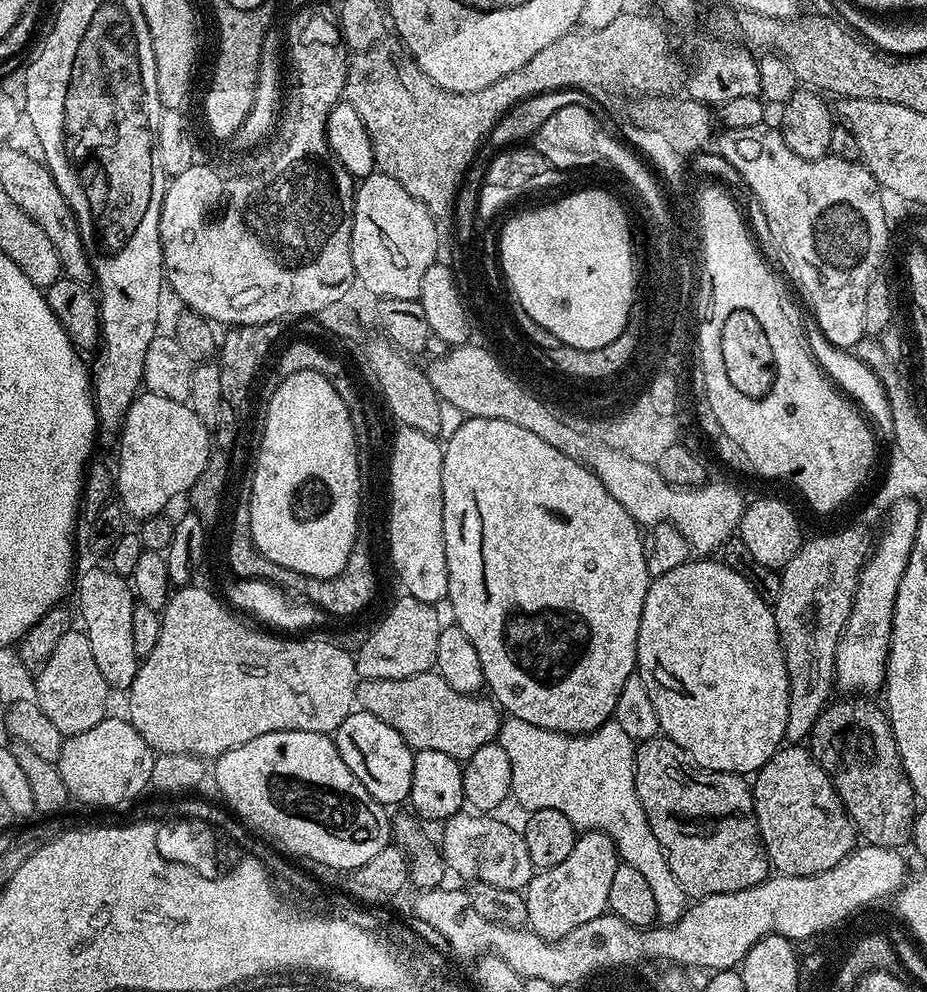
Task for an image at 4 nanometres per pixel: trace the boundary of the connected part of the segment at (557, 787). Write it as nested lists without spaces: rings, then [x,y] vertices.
[[[508,716],[500,721],[500,735],[498,743],[502,746],[502,750],[506,750],[506,754],[510,757],[510,774],[512,775],[512,794],[511,799],[517,800],[522,807],[528,808],[532,812],[538,810],[558,810],[561,814],[566,814],[566,818],[570,818],[570,822],[577,830],[587,830],[589,832],[604,832],[616,847],[616,855],[621,861],[630,866],[634,866],[634,870],[638,870],[638,874],[642,874],[642,878],[646,878],[646,883],[650,885],[650,894],[654,894],[654,906],[656,907],[656,920],[661,925],[667,926],[676,924],[684,917],[685,912],[690,907],[690,897],[684,891],[684,887],[678,882],[678,878],[674,878],[674,870],[670,870],[670,862],[666,862],[666,854],[662,850],[662,846],[658,846],[658,838],[654,838],[654,830],[650,830],[650,822],[646,818],[646,814],[642,810],[642,802],[638,802],[638,790],[636,789],[636,749],[637,741],[630,738],[630,734],[626,734],[626,730],[622,730],[622,726],[618,726],[615,718],[610,719],[600,728],[595,728],[592,732],[583,734],[573,734],[571,732],[555,732],[554,730],[546,730],[542,726],[534,726],[534,722],[522,722],[522,718],[514,718]]]

